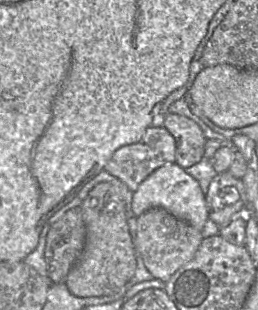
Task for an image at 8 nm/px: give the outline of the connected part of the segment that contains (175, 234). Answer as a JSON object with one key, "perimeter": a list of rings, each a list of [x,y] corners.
{"perimeter":[[[150,208],[136,219],[136,237],[141,258],[154,279],[166,283],[182,266],[190,262],[202,240],[202,232],[176,218],[163,208]]]}

